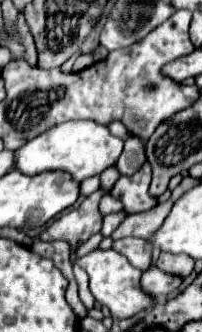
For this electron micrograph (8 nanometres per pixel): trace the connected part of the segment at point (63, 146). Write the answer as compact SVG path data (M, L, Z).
M66 121L66 123L54 125L52 129L44 131L42 135L22 145L16 151L16 169L28 175L50 171L50 169L64 169L64 171L70 171L74 179L82 181L92 175L100 175L104 169L112 167L118 161L122 147L124 147L124 141L120 137L114 137L106 125L100 125L94 121Z

